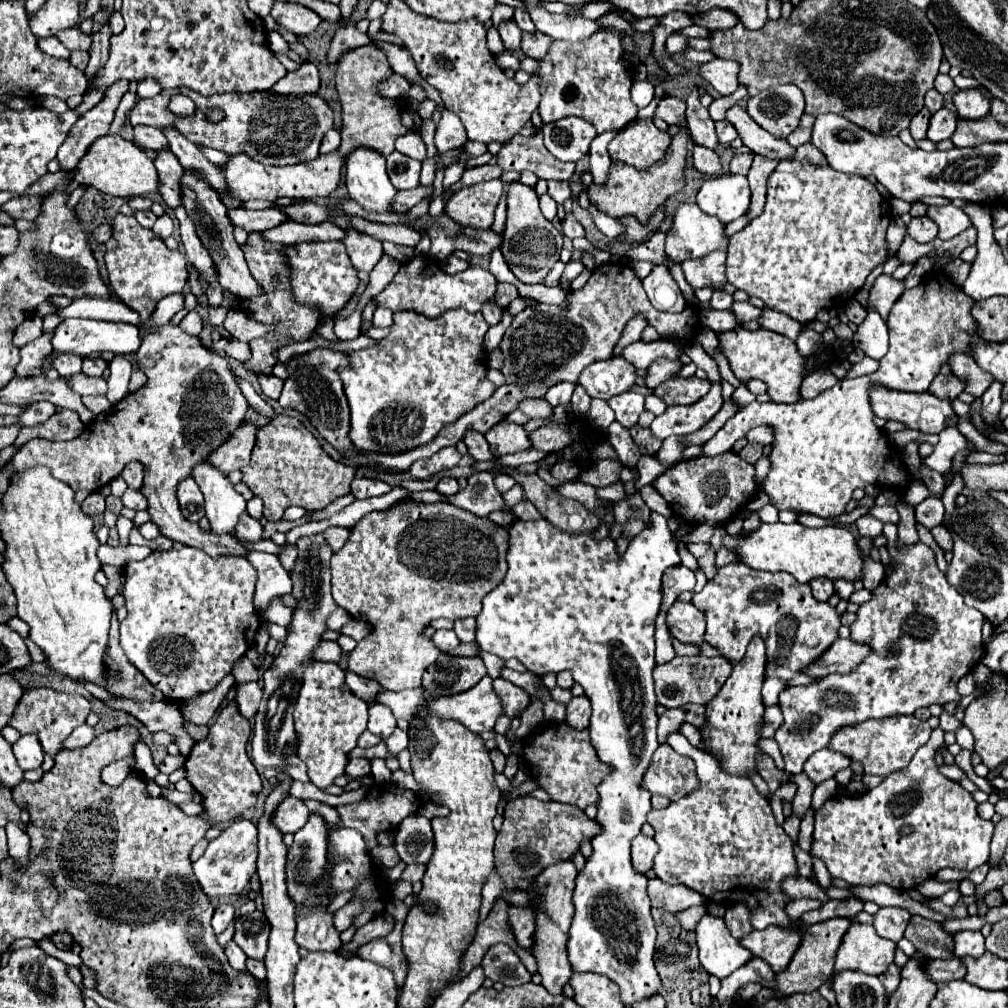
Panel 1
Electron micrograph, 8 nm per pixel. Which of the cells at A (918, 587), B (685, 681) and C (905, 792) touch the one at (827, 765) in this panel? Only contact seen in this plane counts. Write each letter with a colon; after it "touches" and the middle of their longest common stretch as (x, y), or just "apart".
A: touches (811, 755)
B: apart
C: apart

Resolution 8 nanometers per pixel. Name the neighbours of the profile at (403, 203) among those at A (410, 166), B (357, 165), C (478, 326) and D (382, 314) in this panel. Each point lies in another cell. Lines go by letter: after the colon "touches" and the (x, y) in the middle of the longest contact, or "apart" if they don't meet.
A: touches (408, 189)
B: touches (392, 201)
C: apart
D: apart

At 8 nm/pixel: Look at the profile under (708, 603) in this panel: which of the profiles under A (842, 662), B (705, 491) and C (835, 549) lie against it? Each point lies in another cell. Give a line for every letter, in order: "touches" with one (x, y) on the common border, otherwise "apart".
A: touches (820, 654)
B: apart
C: touches (791, 576)

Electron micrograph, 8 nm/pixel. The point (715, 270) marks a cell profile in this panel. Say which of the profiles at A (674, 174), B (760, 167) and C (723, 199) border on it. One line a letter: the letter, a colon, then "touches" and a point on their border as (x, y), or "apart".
A: apart
B: apart
C: apart

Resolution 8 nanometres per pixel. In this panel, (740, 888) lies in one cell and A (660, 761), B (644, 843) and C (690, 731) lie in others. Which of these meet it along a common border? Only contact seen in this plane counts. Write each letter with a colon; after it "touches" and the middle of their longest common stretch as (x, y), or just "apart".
A: touches (694, 770)
B: touches (655, 851)
C: touches (690, 743)

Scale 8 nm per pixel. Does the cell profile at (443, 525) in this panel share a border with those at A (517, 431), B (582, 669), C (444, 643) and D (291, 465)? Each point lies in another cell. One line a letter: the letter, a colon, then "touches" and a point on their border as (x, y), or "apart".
A: apart
B: touches (504, 574)
C: touches (435, 644)
D: apart

